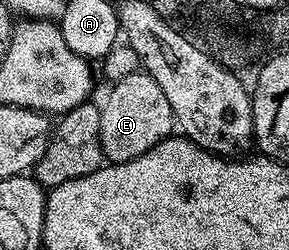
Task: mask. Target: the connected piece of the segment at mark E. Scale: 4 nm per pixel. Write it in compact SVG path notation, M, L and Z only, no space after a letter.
M143 71L136 72L115 82L109 98L101 105L101 152L109 163L130 161L151 151L151 147L166 141L175 129L171 103L167 103L159 83L155 83L155 79Z

